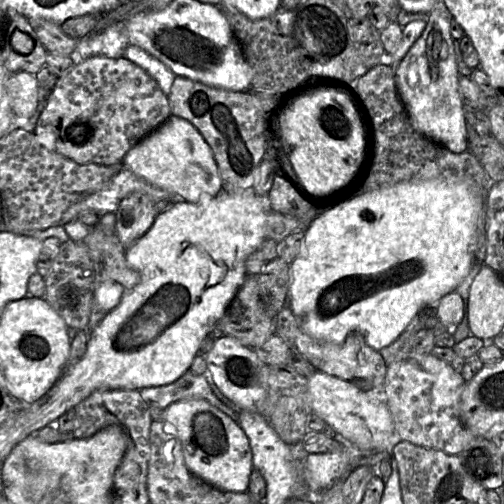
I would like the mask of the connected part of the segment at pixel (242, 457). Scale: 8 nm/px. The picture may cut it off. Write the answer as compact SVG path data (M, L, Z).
M190 399L173 403L167 408L167 422L175 429L181 442L184 460L189 470L209 484L230 492L247 492L253 467L249 438L239 422L206 400Z

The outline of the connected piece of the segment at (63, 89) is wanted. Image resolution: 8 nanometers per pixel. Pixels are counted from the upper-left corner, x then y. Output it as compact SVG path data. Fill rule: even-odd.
M92 56L58 77L33 133L44 148L78 164L115 165L121 164L130 149L170 115L167 95L145 70L123 57Z

